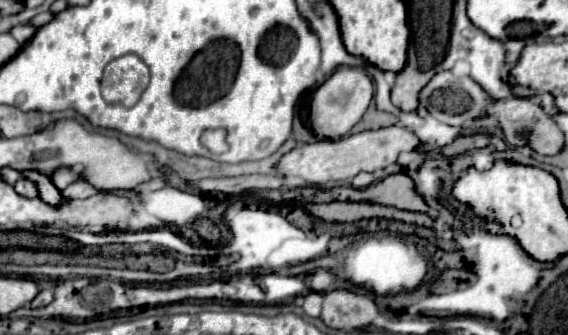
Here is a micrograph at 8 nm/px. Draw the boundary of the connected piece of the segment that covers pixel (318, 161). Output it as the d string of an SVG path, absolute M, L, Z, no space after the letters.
M390 126L380 130L358 132L340 140L320 140L314 144L298 144L292 152L282 156L278 164L278 172L284 176L304 178L308 184L328 184L330 180L350 180L358 172L376 172L384 170L390 164L398 162L400 152L410 152L422 146L422 140L406 126Z

